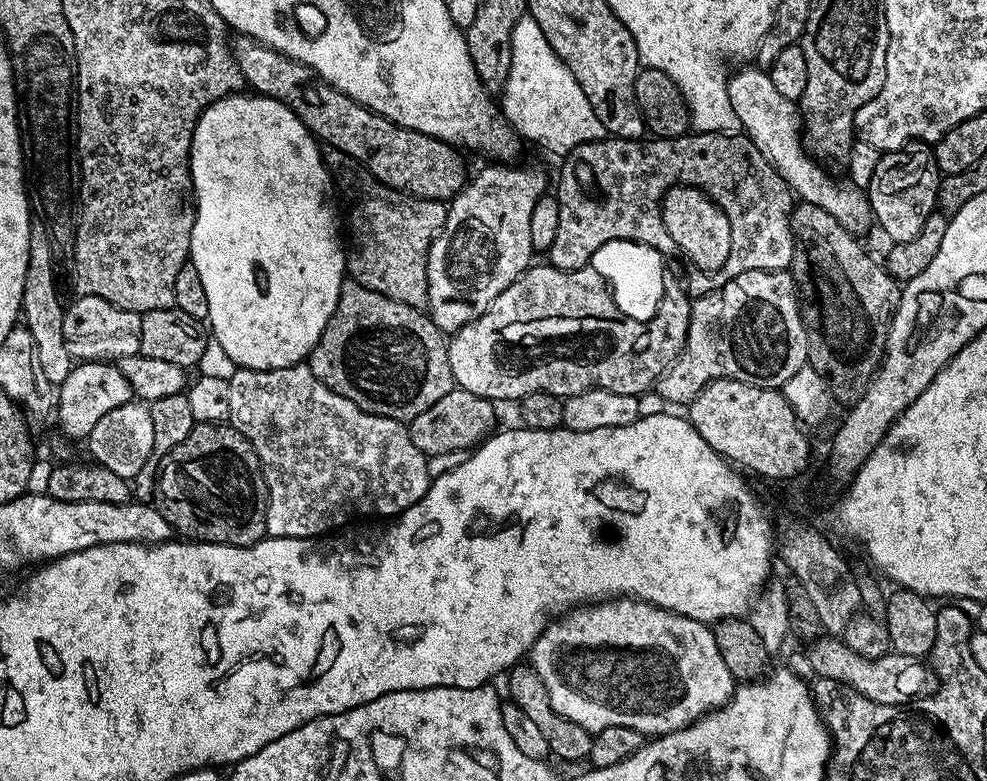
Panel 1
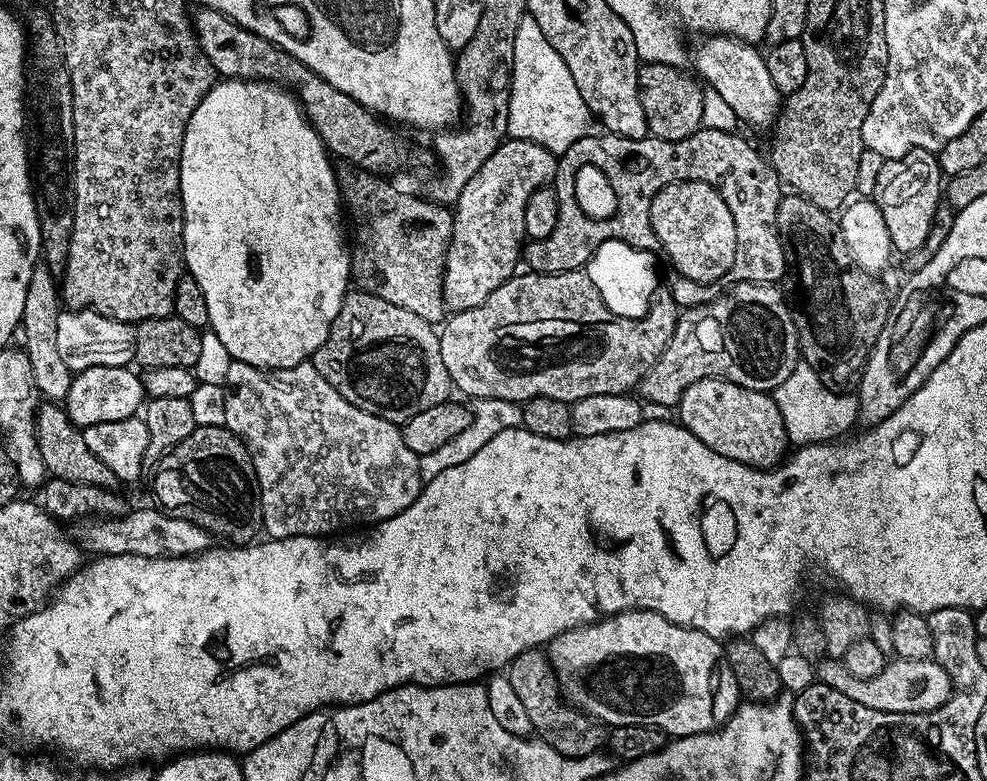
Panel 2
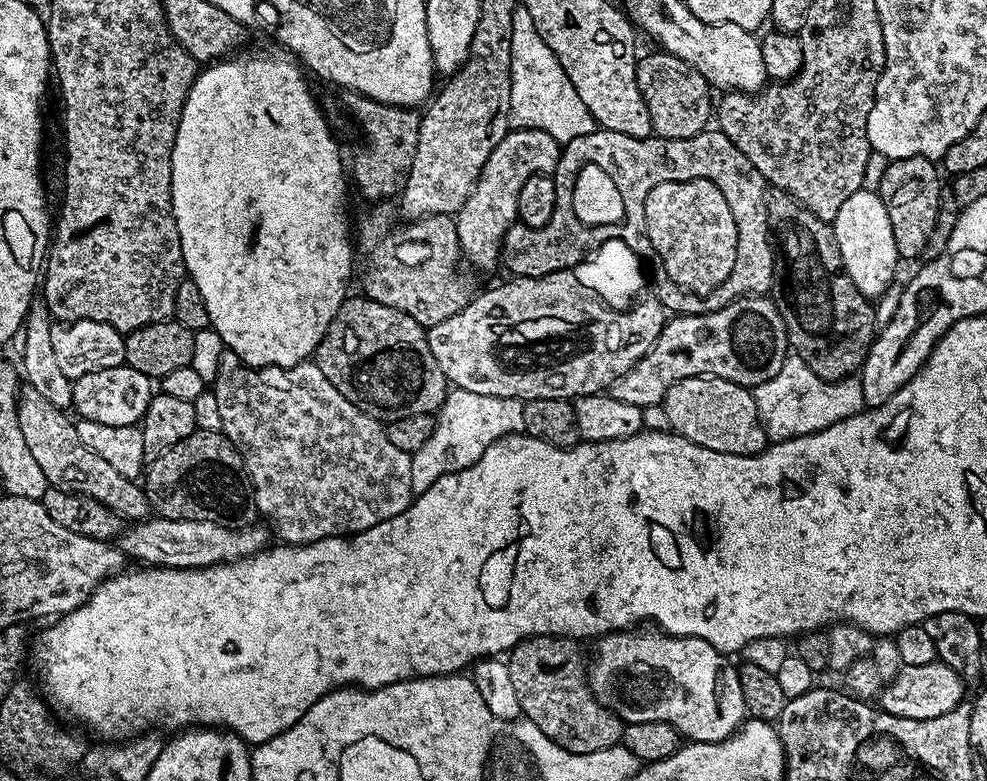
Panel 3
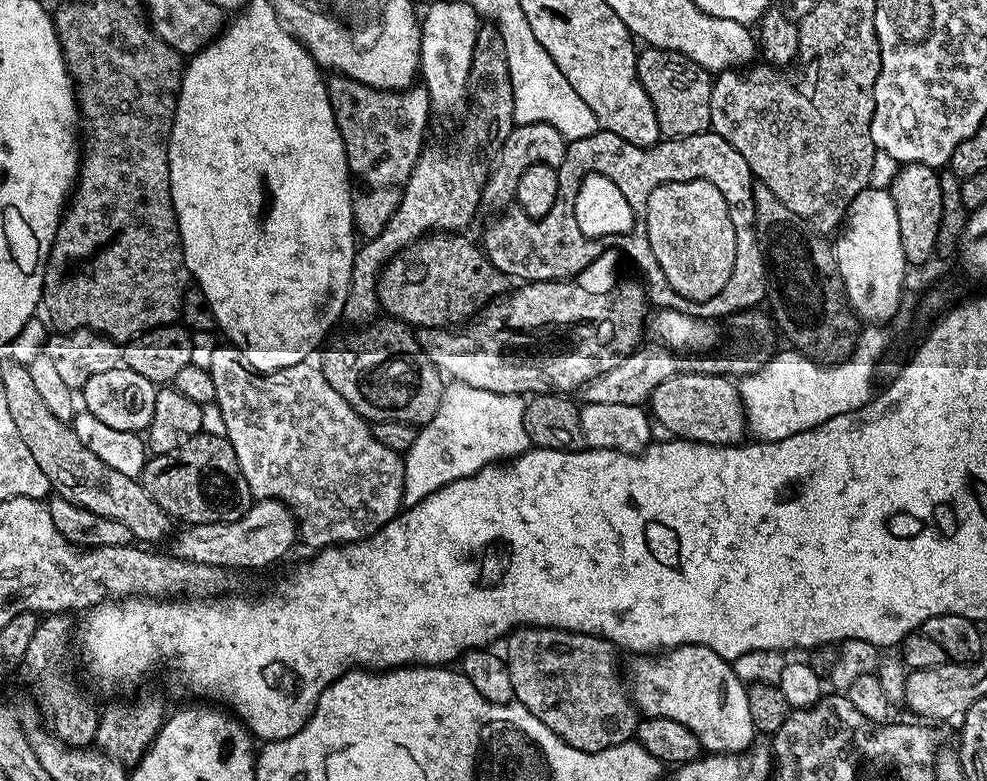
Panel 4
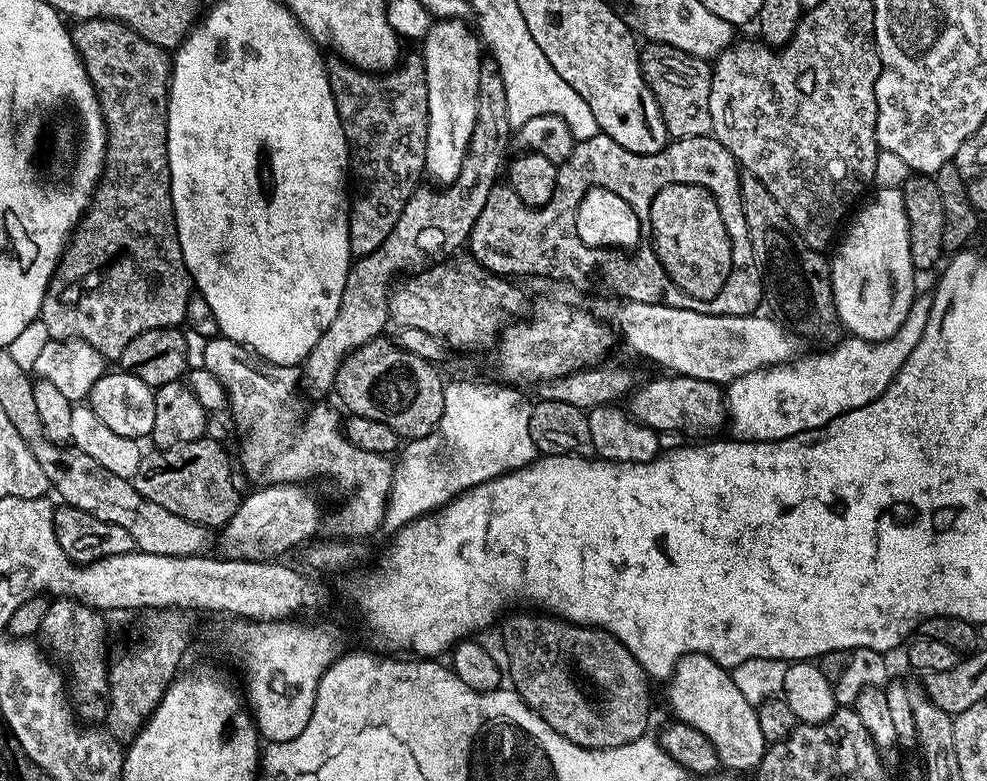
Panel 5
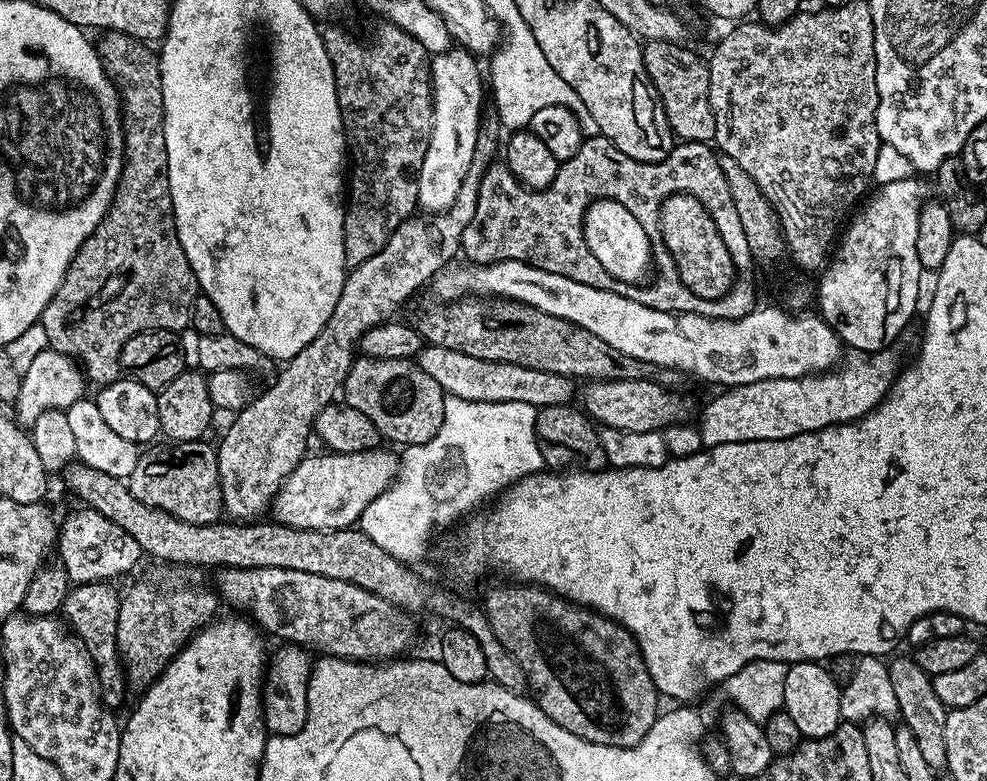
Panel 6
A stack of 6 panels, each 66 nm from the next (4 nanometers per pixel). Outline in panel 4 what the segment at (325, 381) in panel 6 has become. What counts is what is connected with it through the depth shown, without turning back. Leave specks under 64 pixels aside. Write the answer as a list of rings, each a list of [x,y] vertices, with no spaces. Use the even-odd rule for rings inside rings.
[[[488,26],[481,27],[480,33],[476,36],[476,41],[474,42],[474,58],[472,59],[470,78],[468,79],[468,99],[466,101],[466,109],[467,108],[468,113],[464,116],[464,125],[461,126],[460,133],[456,136],[456,145],[454,145],[449,152],[439,152],[438,149],[432,148],[432,146],[425,147],[424,151],[420,153],[420,157],[414,166],[414,170],[410,174],[410,178],[406,182],[404,193],[398,202],[398,210],[394,210],[394,214],[390,214],[390,222],[386,222],[386,230],[382,230],[382,234],[378,234],[372,240],[364,240],[363,243],[357,247],[354,266],[350,270],[350,286],[348,287],[348,293],[346,294],[346,306],[344,307],[343,315],[345,321],[349,320],[349,322],[352,323],[349,325],[364,326],[377,319],[381,307],[380,299],[376,293],[376,283],[380,277],[380,272],[388,267],[388,261],[391,260],[393,256],[400,255],[405,248],[415,244],[417,240],[421,239],[425,234],[431,233],[433,230],[464,230],[464,227],[475,218],[476,210],[481,209],[482,201],[484,199],[484,187],[488,181],[489,174],[492,172],[492,165],[496,163],[496,156],[500,153],[501,146],[506,142],[506,138],[510,135],[516,124],[516,119],[514,118],[514,86],[510,82],[510,66],[506,62],[506,46],[502,42],[502,34],[500,33],[499,28],[495,26],[489,26],[489,28]]]

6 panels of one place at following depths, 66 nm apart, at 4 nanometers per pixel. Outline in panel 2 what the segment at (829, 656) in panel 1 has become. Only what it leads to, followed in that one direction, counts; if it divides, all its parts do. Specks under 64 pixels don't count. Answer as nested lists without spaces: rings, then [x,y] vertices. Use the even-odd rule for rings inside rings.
[[[825,658],[815,665],[815,679],[821,684],[830,686],[846,698],[854,698],[862,706],[870,706],[870,710],[886,712],[933,712],[938,710],[952,696],[952,679],[935,659],[902,660],[892,658],[885,663],[883,670],[874,674],[874,678],[858,678],[852,674],[844,663],[836,658]]]

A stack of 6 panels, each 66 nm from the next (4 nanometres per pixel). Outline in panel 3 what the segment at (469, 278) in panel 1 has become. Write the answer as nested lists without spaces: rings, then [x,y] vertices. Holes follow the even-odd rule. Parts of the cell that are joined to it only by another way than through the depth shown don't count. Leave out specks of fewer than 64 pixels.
[[[516,128],[494,146],[494,154],[486,158],[482,174],[466,202],[460,207],[454,219],[458,230],[458,242],[463,259],[476,268],[488,272],[502,260],[504,235],[518,220],[518,198],[528,180],[536,176],[552,176],[558,166],[561,143],[546,130]]]

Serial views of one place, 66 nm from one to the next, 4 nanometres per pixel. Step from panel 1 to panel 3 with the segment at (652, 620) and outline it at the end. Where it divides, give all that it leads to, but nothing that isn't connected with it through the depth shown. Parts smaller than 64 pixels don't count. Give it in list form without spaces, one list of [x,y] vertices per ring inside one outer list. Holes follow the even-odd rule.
[[[625,630],[601,636],[595,641],[596,657],[591,657],[587,669],[588,686],[596,701],[609,708],[625,724],[666,722],[680,732],[688,742],[722,742],[736,733],[746,719],[742,686],[737,665],[731,664],[725,653],[719,652],[710,642],[693,636],[671,636],[669,632],[651,630]]]

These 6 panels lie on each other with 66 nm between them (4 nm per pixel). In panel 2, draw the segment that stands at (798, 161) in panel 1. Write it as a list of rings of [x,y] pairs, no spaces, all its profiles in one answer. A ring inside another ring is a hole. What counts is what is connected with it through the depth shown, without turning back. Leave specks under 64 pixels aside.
[[[708,34],[696,44],[696,49],[691,49],[690,60],[696,63],[694,72],[701,81],[708,80],[707,87],[718,93],[722,98],[722,102],[726,102],[730,106],[730,110],[736,112],[737,121],[748,124],[768,124],[771,125],[776,117],[780,115],[782,107],[782,94],[774,86],[774,81],[770,78],[770,70],[766,70],[766,62],[764,61],[764,52],[761,51],[755,43],[740,40],[736,36],[721,36],[719,34]]]

